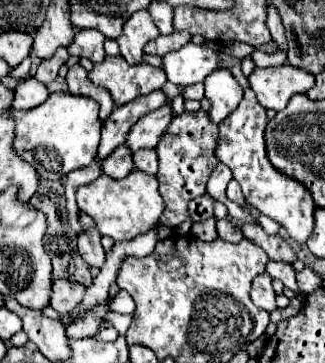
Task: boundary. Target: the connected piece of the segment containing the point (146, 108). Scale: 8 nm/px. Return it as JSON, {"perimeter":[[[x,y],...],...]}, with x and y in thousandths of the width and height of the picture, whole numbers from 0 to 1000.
{"perimeter":[[[471,251],[471,256],[446,262],[446,267],[409,273],[409,284],[360,295],[335,317],[335,328],[323,333],[311,394],[305,394],[305,416],[298,416],[298,449],[311,449],[372,394],[385,394],[385,372],[397,366],[397,355],[409,350],[409,339],[422,339],[422,328],[434,328],[440,317],[489,300],[502,284],[514,284],[508,256],[502,251]]]}

